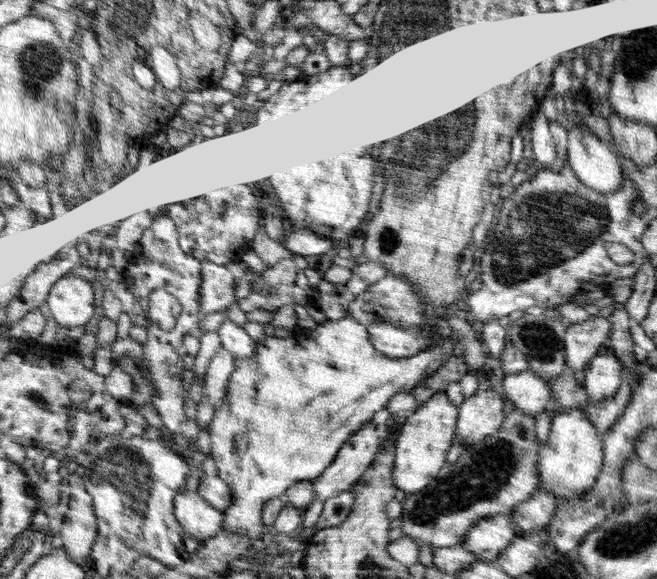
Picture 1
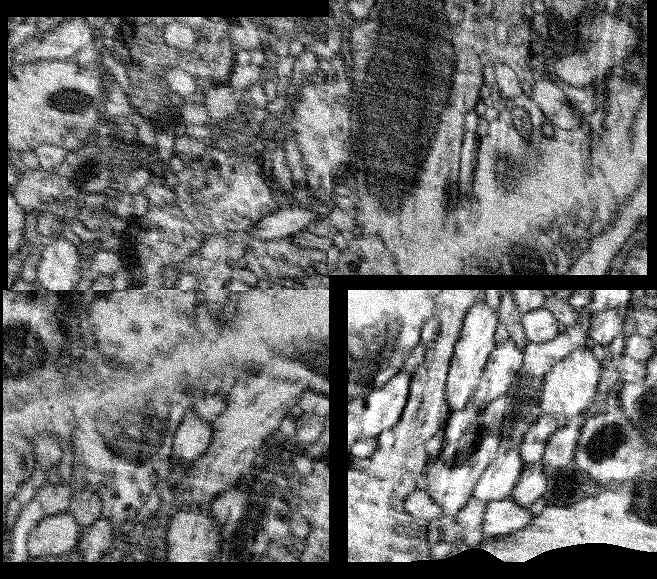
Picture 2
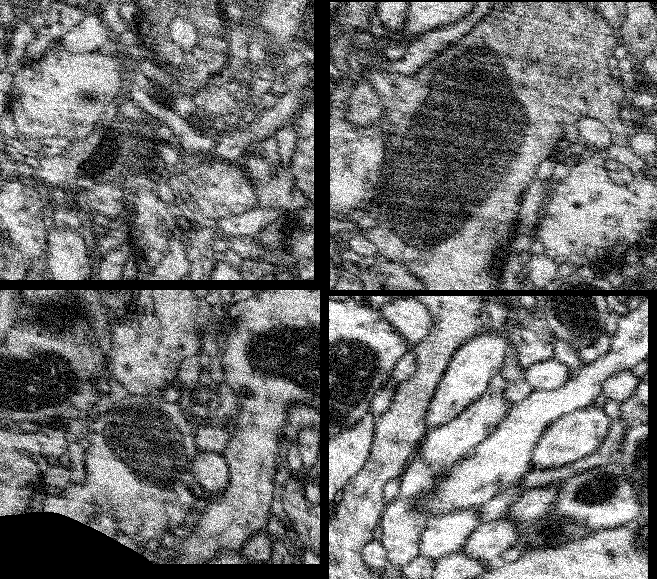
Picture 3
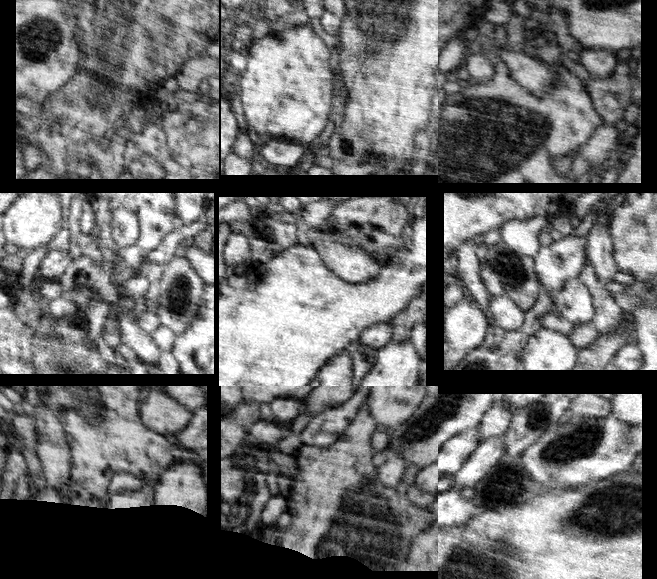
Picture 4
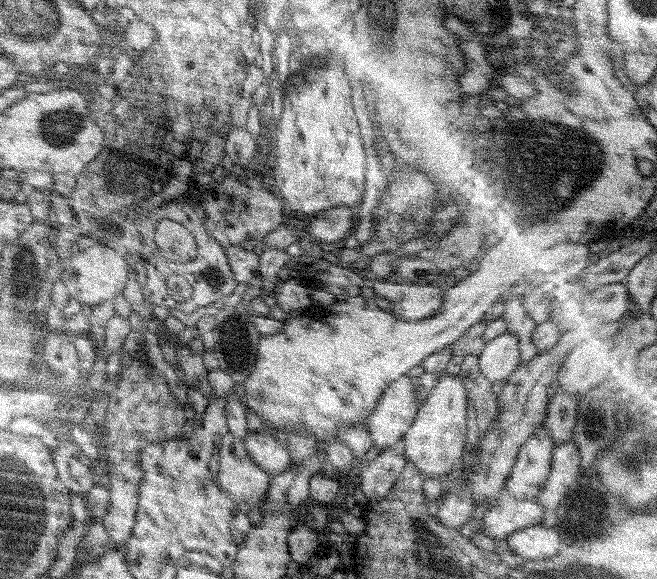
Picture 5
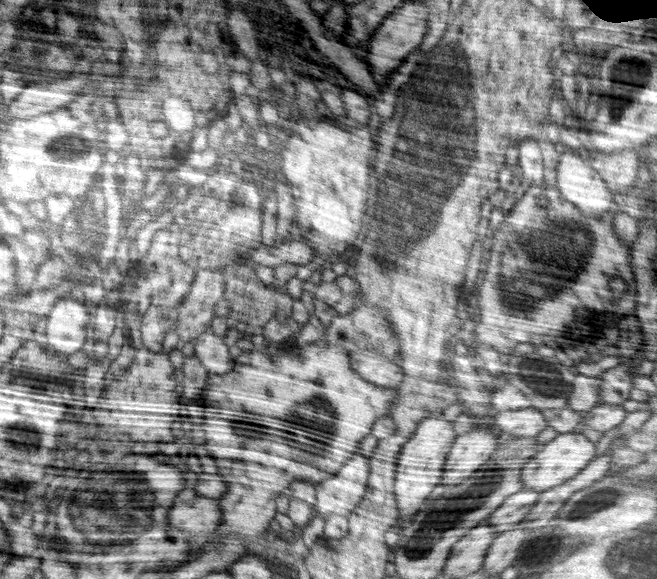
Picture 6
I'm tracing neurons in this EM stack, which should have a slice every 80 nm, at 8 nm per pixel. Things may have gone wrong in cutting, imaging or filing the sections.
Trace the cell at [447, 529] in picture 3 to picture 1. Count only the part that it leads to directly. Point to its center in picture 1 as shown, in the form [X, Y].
[484, 542]

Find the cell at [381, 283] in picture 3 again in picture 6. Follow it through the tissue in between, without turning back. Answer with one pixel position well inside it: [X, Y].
[367, 330]

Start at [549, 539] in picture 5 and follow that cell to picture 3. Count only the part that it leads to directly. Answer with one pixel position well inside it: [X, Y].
[453, 573]

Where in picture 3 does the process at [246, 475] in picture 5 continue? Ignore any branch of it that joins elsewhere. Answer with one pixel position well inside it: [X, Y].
[213, 472]

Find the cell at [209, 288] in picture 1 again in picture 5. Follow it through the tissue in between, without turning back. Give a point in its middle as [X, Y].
[244, 262]

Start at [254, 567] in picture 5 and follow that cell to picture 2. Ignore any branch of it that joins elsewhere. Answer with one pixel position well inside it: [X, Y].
[194, 540]

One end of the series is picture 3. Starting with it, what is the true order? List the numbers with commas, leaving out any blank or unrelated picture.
3, 2, 6, 1, 4, 5

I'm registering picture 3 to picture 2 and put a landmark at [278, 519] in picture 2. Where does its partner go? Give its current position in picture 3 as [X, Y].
[300, 552]

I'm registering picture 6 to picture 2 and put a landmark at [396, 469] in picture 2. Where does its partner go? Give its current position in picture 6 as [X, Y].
[362, 552]

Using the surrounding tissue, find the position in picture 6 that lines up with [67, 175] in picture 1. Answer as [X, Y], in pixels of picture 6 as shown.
[75, 211]

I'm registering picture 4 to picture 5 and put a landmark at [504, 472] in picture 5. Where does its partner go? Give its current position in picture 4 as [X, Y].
[438, 445]

